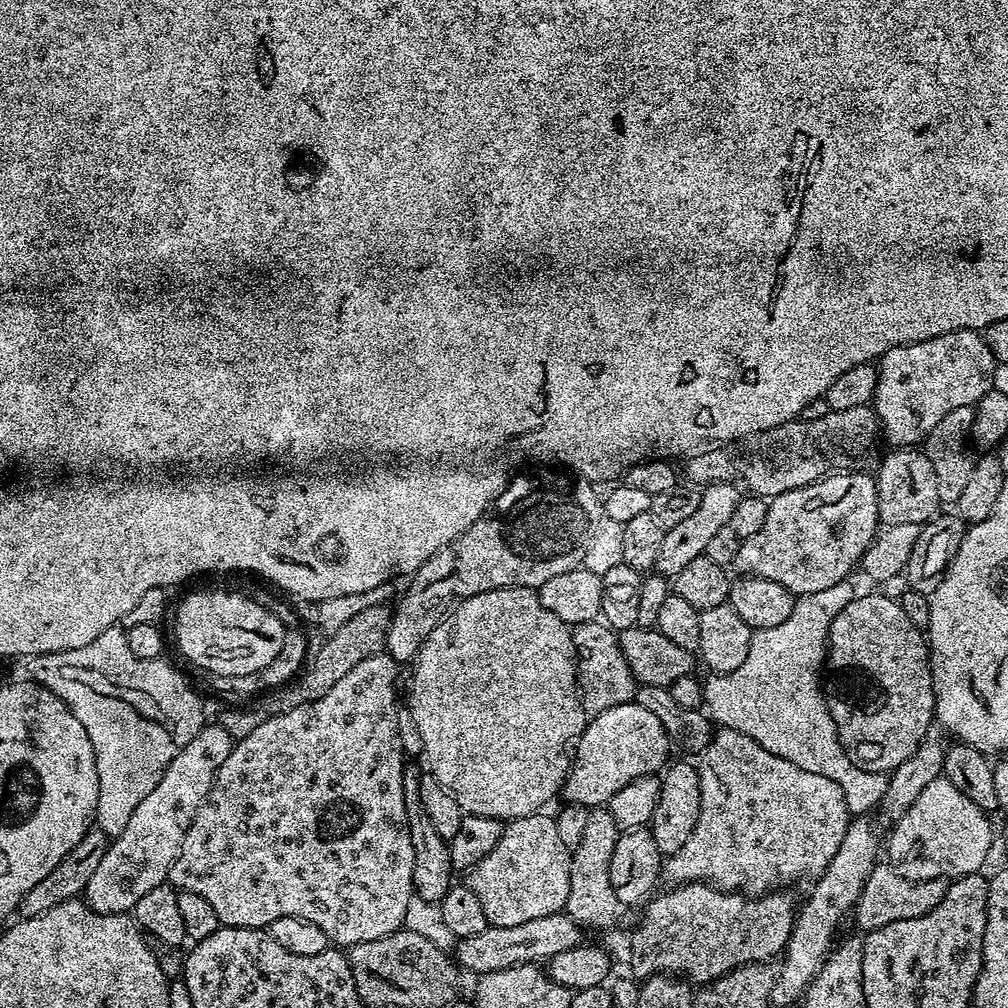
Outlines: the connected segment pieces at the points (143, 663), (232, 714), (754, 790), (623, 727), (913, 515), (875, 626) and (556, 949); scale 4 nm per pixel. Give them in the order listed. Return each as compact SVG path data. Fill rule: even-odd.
M120 626L98 634L98 638L94 638L94 642L90 642L90 646L78 646L78 650L62 650L61 652L42 654L41 656L31 657L27 661L27 675L35 680L37 684L50 689L58 698L62 698L62 702L66 702L66 706L74 714L74 718L78 718L78 722L82 722L82 726L86 726L86 735L90 738L90 746L94 746L94 758L96 759L96 769L98 770L98 806L96 807L94 824L97 829L103 831L109 838L114 838L118 834L122 834L122 830L126 830L126 826L130 823L130 818L134 815L134 809L137 808L138 802L142 802L142 798L146 798L146 794L150 794L150 790L154 790L154 786L158 786L166 766L170 766L170 762L174 762L178 750L182 750L182 746L186 746L186 742L190 742L190 738L194 738L194 734L198 734L198 730L204 727L206 723L204 704L200 701L199 694L188 685L187 678L174 665L167 664L166 661L167 659L164 658L143 660L134 655L126 642L126 631Z
M381 602L370 606L370 610L361 610L354 614L350 622L345 622L339 630L334 630L325 640L324 645L311 657L310 663L291 682L272 688L248 701L243 706L228 706L224 713L218 716L218 722L231 734L233 738L239 738L250 734L250 730L258 730L262 722L266 722L270 717L282 714L286 710L294 710L294 706L299 704L309 704L312 700L322 698L338 678L343 678L358 662L370 658L374 654L385 651L388 642L388 627L392 621L393 609L387 608L387 603Z
M720 728L720 729L719 729L719 730L716 730L716 731L713 731L713 732L712 732L712 733L711 733L711 736L710 736L710 739L709 739L709 742L708 742L708 744L707 744L707 745L706 745L706 747L704 747L704 751L703 751L703 752L701 752L701 753L699 753L699 756L698 756L698 767L699 767L699 769L700 769L700 785L701 785L701 786L702 786L702 806L701 806L701 807L700 807L700 813L699 813L699 814L698 814L698 822L697 822L697 823L696 823L696 825L694 825L694 831L693 831L693 832L692 832L692 833L691 833L691 834L690 834L690 838L689 838L689 840L687 840L687 841L686 841L686 843L684 843L684 845L683 845L683 846L682 846L682 850L678 850L678 851L677 851L677 852L675 852L675 854L673 854L673 855L672 855L672 856L670 856L670 857L667 857L667 859L665 859L665 860L664 860L664 861L663 861L663 864L662 864L662 872L663 872L663 875L664 875L664 876L665 876L665 877L667 877L667 876L669 876L669 878L670 878L670 879L672 879L672 881L671 881L671 883L672 883L672 884L673 884L673 885L677 885L677 884L690 884L690 883L693 883L693 884L708 884L708 885L710 885L710 887L712 887L712 888L718 888L718 889L720 889L720 891L721 891L721 892L739 892L739 893L741 893L741 894L743 894L743 895L744 895L744 896L745 896L745 897L748 897L748 898L751 898L751 897L754 897L754 896L762 896L762 895L764 895L764 893L766 893L766 892L774 892L774 891L777 891L777 889L779 889L779 888L780 888L780 887L781 887L781 886L788 886L788 885L784 885L784 884L800 884L800 883L802 883L802 882L803 882L803 880L808 880L808 881L807 881L807 882L815 882L815 881L817 881L817 880L819 880L819 878L820 878L820 876L821 876L821 874L822 874L822 873L823 873L823 872L824 872L824 871L826 871L826 870L827 870L827 869L828 869L828 867L829 867L829 866L830 866L830 862L831 862L831 861L832 861L832 859L833 859L833 858L834 858L834 854L838 854L838 846L842 846L842 838L846 838L846 830L847 830L847 829L848 829L848 825L849 825L849 823L850 823L850 813L849 813L849 810L848 810L848 807L847 807L847 806L846 806L846 798L845 798L845 797L844 797L844 795L843 795L843 794L842 794L842 786L838 786L838 782L830 782L830 778L822 778L822 774L810 774L810 770L802 770L802 766L794 766L794 762L786 762L786 758L778 758L778 754L770 754L770 750L762 750L762 746L758 746L758 742L754 742L754 741L753 741L753 740L752 740L752 739L751 739L751 738L750 738L750 737L749 737L749 736L747 736L747 735L746 735L746 734L738 734L738 730L730 730L730 729L729 729L729 728Z
M635 702L602 710L602 714L585 723L584 733L575 741L570 771L562 789L563 799L590 810L603 808L622 786L630 786L634 778L659 773L669 763L668 748L670 741L666 730L650 710L642 710Z
M896 446L888 451L892 452L886 453L885 456L883 453L874 472L880 524L903 526L906 522L910 522L923 526L937 515L941 507L934 466L930 466L928 455L916 446Z
M853 595L842 610L838 610L838 618L830 622L830 634L828 635L828 654L826 657L826 671L822 676L822 691L824 701L830 710L830 718L834 718L834 726L838 730L838 738L846 750L846 754L852 759L853 764L857 764L862 770L871 772L891 773L893 768L902 766L925 743L924 735L928 732L928 727L933 727L936 714L936 691L932 685L932 665L930 663L930 653L925 633L910 618L906 618L906 610L902 610L899 599L891 600L888 596L860 596Z
M564 912L546 914L546 918L530 918L519 926L488 927L482 934L460 940L454 959L461 969L469 968L475 974L497 972L502 968L512 968L515 964L536 964L547 962L562 950L577 948L582 942L582 929L571 916Z

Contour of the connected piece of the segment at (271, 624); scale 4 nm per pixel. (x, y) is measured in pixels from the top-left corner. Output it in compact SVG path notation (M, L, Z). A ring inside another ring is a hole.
M204 588L201 592L192 592L189 596L184 596L180 600L180 605L175 605L174 616L176 612L176 648L193 664L196 668L201 668L204 674L222 674L223 676L245 676L246 674L254 674L258 670L262 670L262 666L270 666L270 662L274 662L274 658L278 658L278 650L282 650L282 642L284 641L284 633L286 624L283 624L270 609L264 604L259 604L256 600L251 600L248 596L243 596L240 592L227 592L224 588Z

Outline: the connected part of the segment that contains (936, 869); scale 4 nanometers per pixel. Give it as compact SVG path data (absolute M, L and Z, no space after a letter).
M944 775L939 776L930 786L914 798L914 806L902 814L902 818L895 821L896 836L900 840L892 840L888 844L887 863L891 865L896 875L912 881L945 878L958 876L975 876L981 871L986 856L993 851L992 824L989 817L974 802L954 786Z

